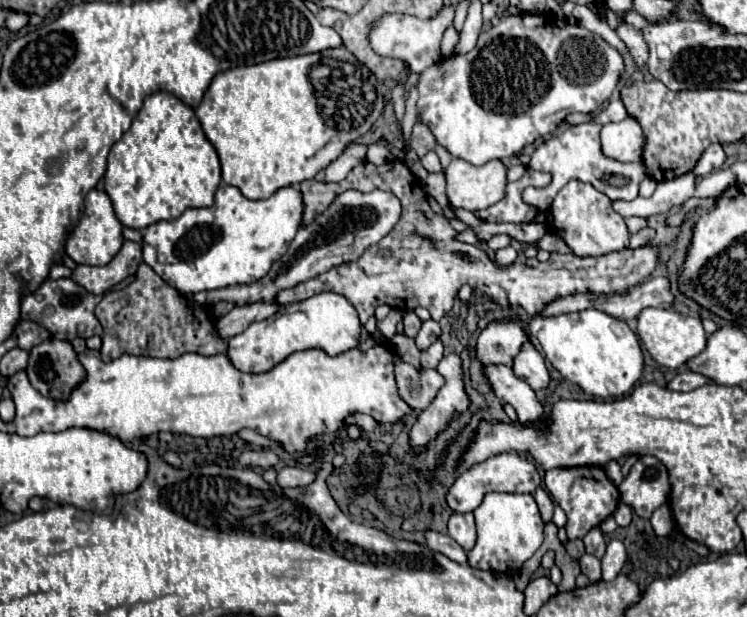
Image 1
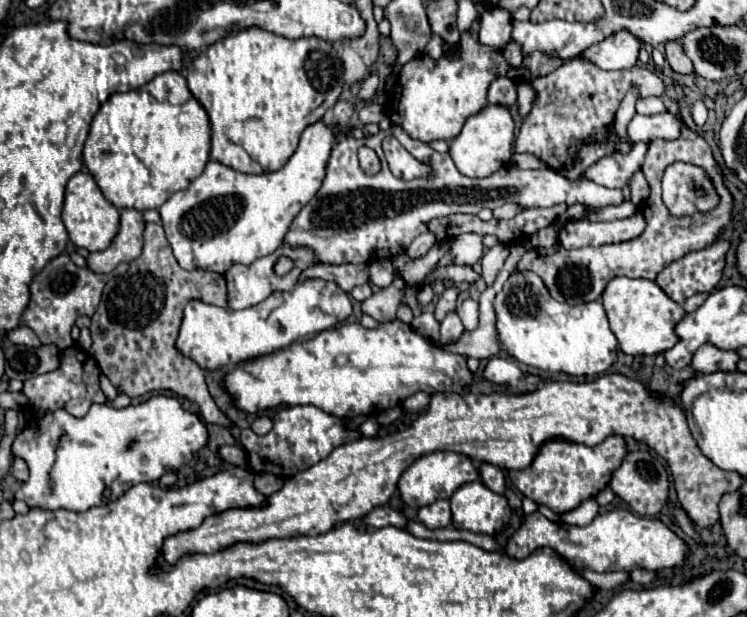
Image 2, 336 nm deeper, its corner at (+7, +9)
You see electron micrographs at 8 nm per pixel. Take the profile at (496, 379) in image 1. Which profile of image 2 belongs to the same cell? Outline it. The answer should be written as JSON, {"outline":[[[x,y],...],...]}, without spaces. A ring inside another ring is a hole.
{"outline":[[[447,312],[447,316],[441,320],[441,342],[447,344],[447,342],[457,340],[463,334],[463,330],[465,328],[463,328],[457,312]]]}

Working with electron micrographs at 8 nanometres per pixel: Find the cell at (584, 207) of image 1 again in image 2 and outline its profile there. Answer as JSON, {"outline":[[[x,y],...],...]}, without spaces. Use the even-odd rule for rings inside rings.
{"outline":[[[637,210],[635,216],[613,220],[613,222],[589,222],[589,220],[569,220],[559,232],[559,244],[563,248],[583,248],[627,242],[637,238],[645,230],[643,212]]]}

